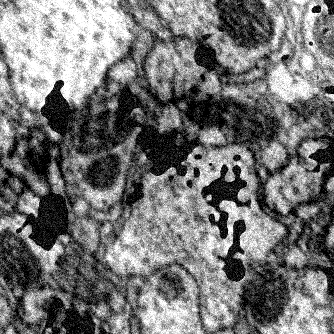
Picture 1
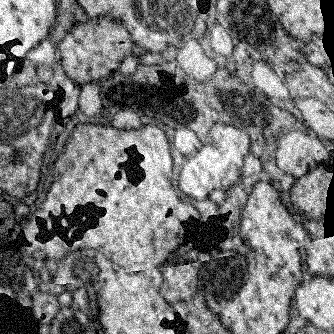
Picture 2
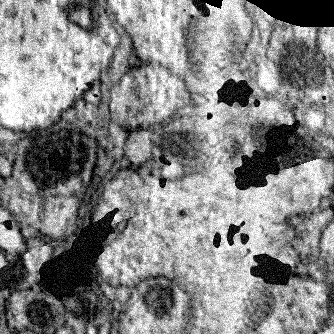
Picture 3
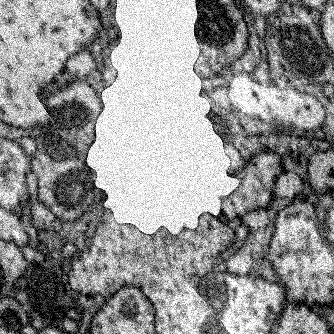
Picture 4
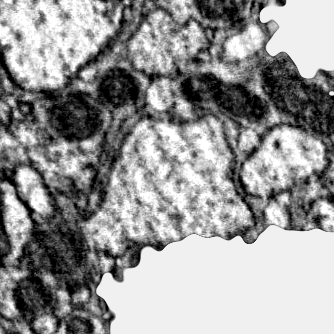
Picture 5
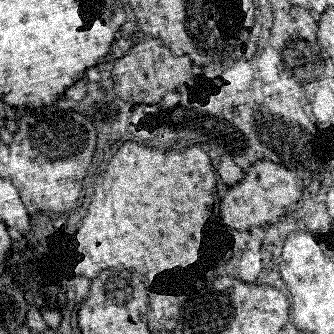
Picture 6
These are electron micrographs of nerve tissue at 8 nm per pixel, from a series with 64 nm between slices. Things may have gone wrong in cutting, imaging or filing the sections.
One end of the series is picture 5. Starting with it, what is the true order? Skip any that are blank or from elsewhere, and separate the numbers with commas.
5, 6, 3, 2, 1, 4

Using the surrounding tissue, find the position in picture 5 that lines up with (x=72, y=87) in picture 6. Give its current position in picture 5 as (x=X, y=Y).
(x=85, y=66)

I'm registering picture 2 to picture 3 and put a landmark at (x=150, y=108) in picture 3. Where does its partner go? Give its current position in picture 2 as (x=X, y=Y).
(x=101, y=60)

